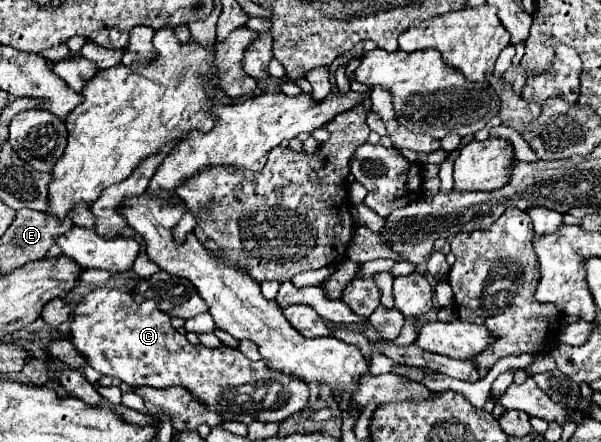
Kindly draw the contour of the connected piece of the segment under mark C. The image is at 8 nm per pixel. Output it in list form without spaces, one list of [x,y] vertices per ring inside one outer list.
[[[100,287],[88,293],[78,307],[74,309],[74,321],[70,327],[74,347],[88,357],[88,363],[100,371],[102,375],[118,377],[120,381],[132,387],[172,387],[180,385],[186,387],[194,397],[204,401],[212,411],[218,411],[224,421],[264,421],[264,423],[282,423],[290,415],[304,409],[308,403],[308,385],[300,379],[292,379],[282,371],[272,371],[264,361],[250,361],[238,349],[216,347],[208,349],[202,345],[190,345],[184,335],[180,335],[172,325],[170,317],[164,315],[154,301],[136,303],[130,293],[122,293],[120,289]]]

